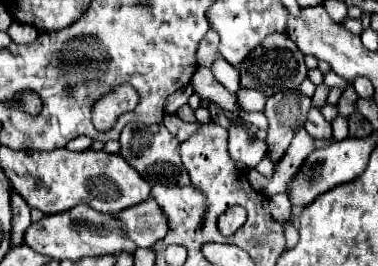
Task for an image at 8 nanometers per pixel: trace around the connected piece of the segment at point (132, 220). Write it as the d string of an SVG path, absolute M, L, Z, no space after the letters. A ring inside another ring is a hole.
M146 199L134 207L128 207L126 211L120 211L118 219L126 223L126 237L138 247L152 247L168 231L166 217L154 199Z

